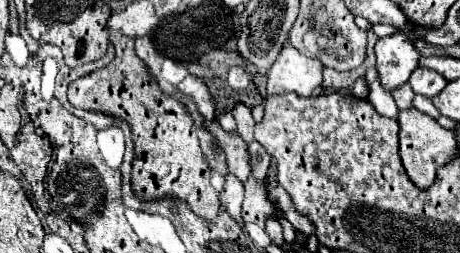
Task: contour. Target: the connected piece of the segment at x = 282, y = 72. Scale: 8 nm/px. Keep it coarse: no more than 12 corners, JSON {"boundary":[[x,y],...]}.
{"boundary":[[284,45],[268,71],[268,93],[310,97],[322,61]]}

